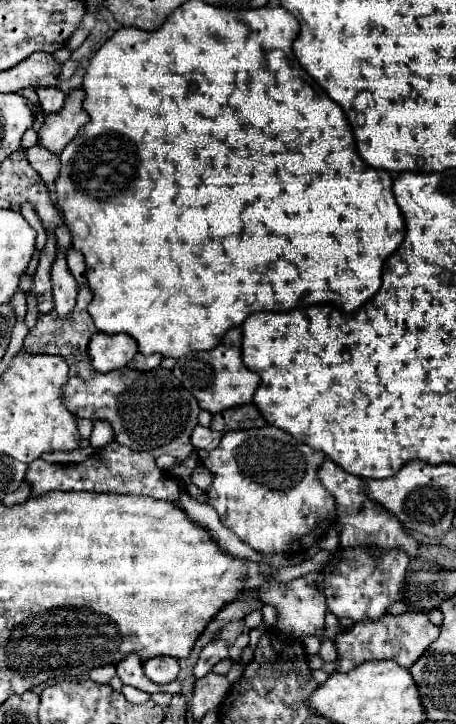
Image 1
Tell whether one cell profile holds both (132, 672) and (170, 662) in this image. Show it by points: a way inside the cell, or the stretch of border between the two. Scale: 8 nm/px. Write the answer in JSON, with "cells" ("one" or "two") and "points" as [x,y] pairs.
{"cells":"two","points":[[143,662],[142,665],[145,676],[150,681],[152,681],[152,683],[157,683],[158,685],[165,685],[177,680]]}

